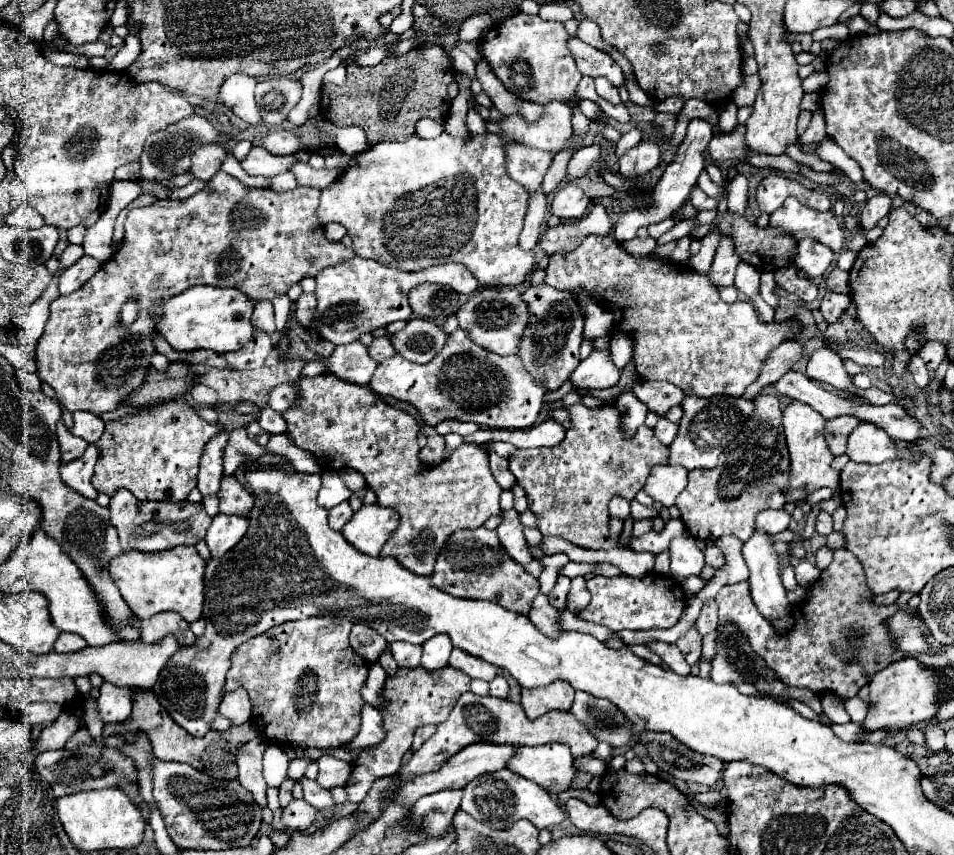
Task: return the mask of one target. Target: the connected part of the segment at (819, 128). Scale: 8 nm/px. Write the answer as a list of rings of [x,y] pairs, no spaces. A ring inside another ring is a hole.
[[[817,109],[813,113],[811,125],[801,135],[801,143],[805,143],[805,145],[809,145],[809,143],[821,143],[825,137],[827,137],[825,135],[825,115],[823,115],[823,109]]]

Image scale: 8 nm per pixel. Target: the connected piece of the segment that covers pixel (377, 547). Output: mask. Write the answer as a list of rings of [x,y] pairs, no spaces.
[[[379,503],[363,505],[357,513],[353,513],[349,523],[345,523],[343,535],[361,553],[377,557],[385,541],[399,527],[399,519],[401,517],[391,507],[383,507]]]

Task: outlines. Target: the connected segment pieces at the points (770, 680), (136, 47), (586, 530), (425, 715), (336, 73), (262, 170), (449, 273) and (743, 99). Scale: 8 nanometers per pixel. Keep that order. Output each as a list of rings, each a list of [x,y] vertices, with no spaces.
[[[725,623],[719,631],[717,631],[717,653],[711,661],[711,679],[715,683],[737,683],[737,681],[745,681],[755,685],[755,689],[761,695],[773,695],[773,697],[785,697],[785,699],[795,699],[795,701],[803,701],[805,705],[809,705],[815,713],[821,713],[821,703],[819,703],[819,695],[813,693],[811,689],[797,689],[797,687],[789,687],[785,685],[777,673],[773,673],[773,669],[769,669],[765,665],[765,661],[761,661],[761,657],[757,657],[757,653],[753,653],[747,637],[731,623]]]
[[[127,35],[123,47],[119,49],[119,53],[109,61],[109,67],[107,69],[123,69],[123,67],[129,67],[137,55],[141,53],[141,45],[139,45],[139,39],[135,35]]]
[[[605,403],[601,407],[589,409],[585,405],[571,407],[571,427],[567,429],[567,437],[559,447],[517,449],[509,457],[509,469],[521,485],[529,499],[529,509],[537,517],[539,531],[547,535],[555,535],[571,541],[573,545],[587,549],[611,549],[615,541],[609,541],[609,511],[607,505],[611,497],[633,499],[639,489],[643,489],[645,479],[655,465],[665,465],[669,459],[669,447],[663,445],[653,429],[641,425],[633,437],[627,437],[625,427],[621,423],[621,413],[613,403]]]
[[[445,665],[437,671],[427,671],[423,667],[417,667],[417,669],[399,667],[393,677],[387,677],[385,687],[381,691],[381,707],[379,707],[379,713],[383,717],[383,727],[385,727],[385,739],[377,745],[361,749],[361,753],[349,763],[351,773],[349,773],[347,783],[343,785],[345,793],[347,793],[347,801],[361,803],[375,779],[395,773],[401,765],[403,755],[409,751],[415,729],[429,725],[429,723],[435,723],[435,725],[443,723],[447,719],[449,711],[453,709],[457,697],[461,693],[469,691],[469,683],[471,683],[471,679],[465,673],[461,673],[459,669],[453,669],[449,665]]]
[[[339,65],[337,69],[333,69],[333,71],[329,71],[323,77],[323,85],[329,85],[329,83],[333,83],[333,85],[341,85],[345,81],[345,67],[343,65]]]
[[[253,147],[241,165],[249,175],[277,177],[291,171],[295,163],[299,163],[297,155],[271,155],[265,147]]]
[[[353,255],[333,267],[325,267],[317,275],[317,321],[313,321],[311,333],[317,333],[321,339],[331,341],[333,345],[347,345],[357,341],[363,333],[381,329],[399,319],[411,319],[413,311],[409,309],[407,293],[413,285],[419,283],[441,283],[453,287],[457,293],[475,293],[479,289],[477,279],[465,269],[465,265],[445,263],[425,269],[421,273],[405,273],[387,265],[381,265],[375,259],[363,259]]]
[[[757,75],[751,76],[753,77],[743,77],[743,81],[741,81],[741,84],[731,95],[731,101],[733,101],[737,107],[751,105],[751,103],[753,103],[753,97],[757,95],[757,89],[759,89],[759,77],[757,77]]]

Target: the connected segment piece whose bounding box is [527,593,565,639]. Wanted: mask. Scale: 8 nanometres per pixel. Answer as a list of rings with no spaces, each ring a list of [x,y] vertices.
[[[539,593],[539,595],[535,597],[535,601],[533,601],[531,613],[529,613],[527,617],[531,619],[531,623],[533,623],[543,635],[547,635],[547,637],[551,637],[551,639],[557,639],[559,635],[565,633],[565,629],[561,629],[561,625],[559,625],[561,615],[563,615],[563,611],[557,609],[557,607],[553,607],[553,605],[549,603],[549,597],[543,595],[543,593]]]

